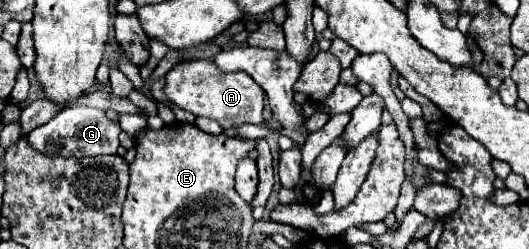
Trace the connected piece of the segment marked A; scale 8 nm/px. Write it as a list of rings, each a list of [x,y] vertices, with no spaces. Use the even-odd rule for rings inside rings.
[[[181,61],[165,75],[163,91],[173,105],[193,113],[195,117],[215,119],[223,129],[233,129],[243,123],[263,125],[261,113],[265,91],[247,73],[215,71],[211,61]]]

